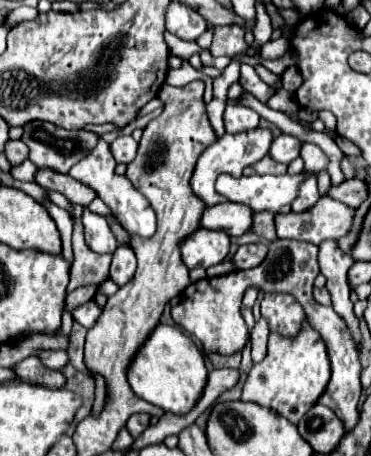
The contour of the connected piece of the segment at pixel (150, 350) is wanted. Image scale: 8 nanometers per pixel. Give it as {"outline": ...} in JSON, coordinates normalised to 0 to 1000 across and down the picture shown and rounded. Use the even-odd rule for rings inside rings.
{"outline":[[[437,708],[404,730],[399,748],[383,752],[383,761],[367,770],[367,779],[345,800],[345,840],[356,857],[377,875],[442,901],[464,901],[474,910],[507,906],[507,897],[518,897],[518,888],[544,866],[555,831],[561,831],[561,814],[544,770],[480,717],[458,717]]]}

